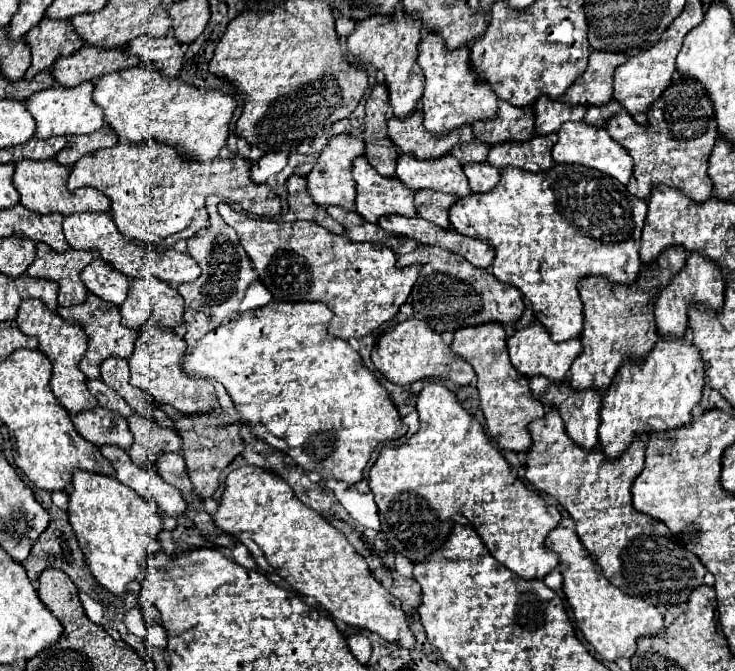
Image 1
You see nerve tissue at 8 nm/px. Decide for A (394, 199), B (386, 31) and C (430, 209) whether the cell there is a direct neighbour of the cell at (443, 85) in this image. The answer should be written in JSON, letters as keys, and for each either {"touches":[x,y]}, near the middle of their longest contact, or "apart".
{"A":"apart","B":{"touches":[421,68]},"C":"apart"}

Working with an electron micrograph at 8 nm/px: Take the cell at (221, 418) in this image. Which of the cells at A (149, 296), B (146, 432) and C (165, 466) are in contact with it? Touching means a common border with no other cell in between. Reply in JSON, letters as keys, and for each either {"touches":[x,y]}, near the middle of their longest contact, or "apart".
{"A":"apart","B":{"touches":[181,439]},"C":{"touches":[185,468]}}

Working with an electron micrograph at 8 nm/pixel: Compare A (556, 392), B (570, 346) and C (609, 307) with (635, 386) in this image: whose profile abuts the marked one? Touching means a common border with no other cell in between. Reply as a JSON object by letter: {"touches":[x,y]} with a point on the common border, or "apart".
{"A":{"touches":[599,419]},"B":"apart","C":{"touches":[631,360]}}

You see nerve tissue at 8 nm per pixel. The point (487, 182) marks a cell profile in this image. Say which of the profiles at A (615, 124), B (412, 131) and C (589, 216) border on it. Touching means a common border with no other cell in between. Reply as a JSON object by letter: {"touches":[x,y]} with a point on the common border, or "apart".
{"A":"apart","B":"apart","C":{"touches":[492,188]}}

